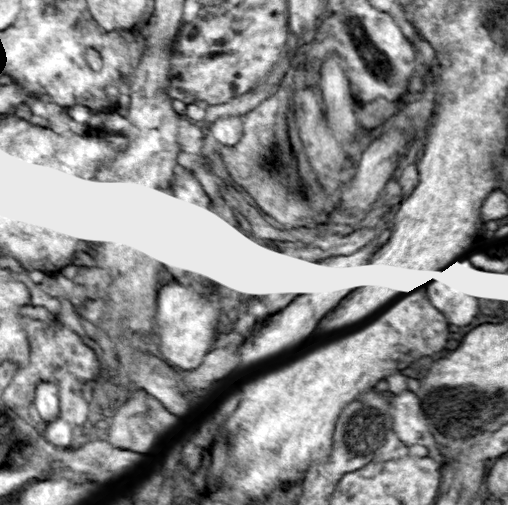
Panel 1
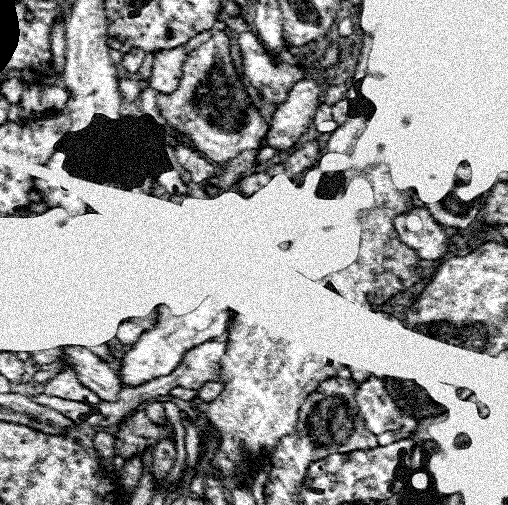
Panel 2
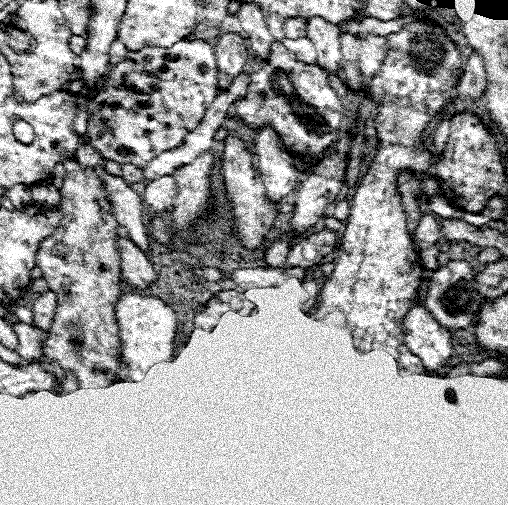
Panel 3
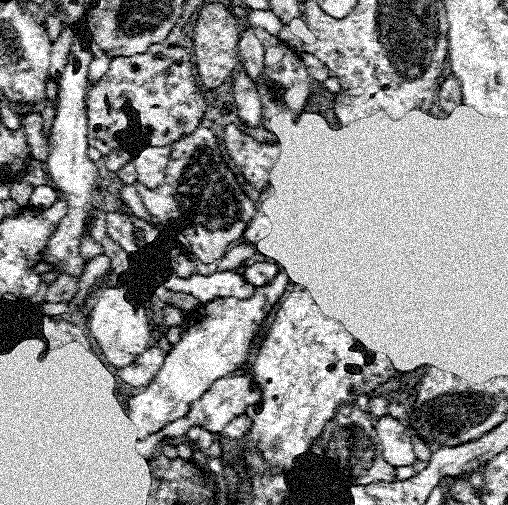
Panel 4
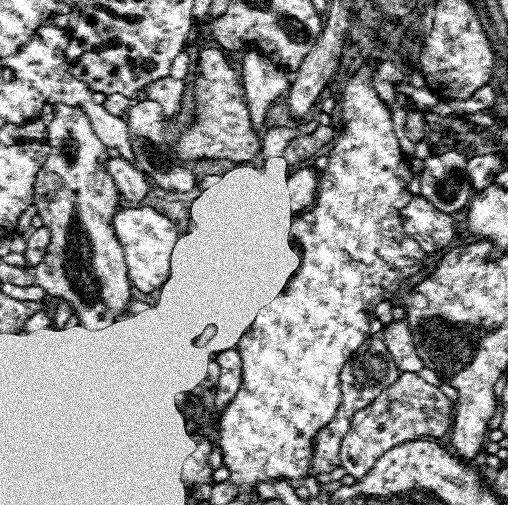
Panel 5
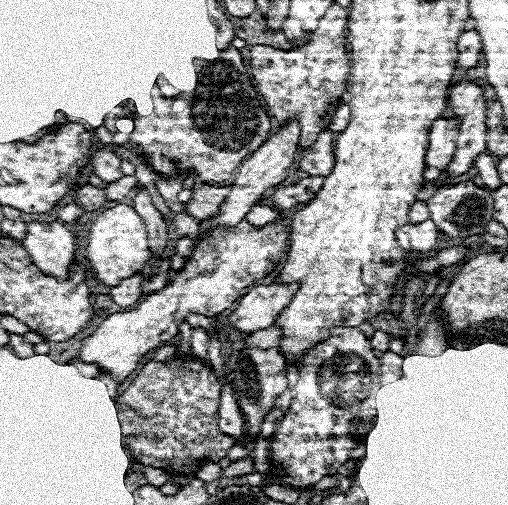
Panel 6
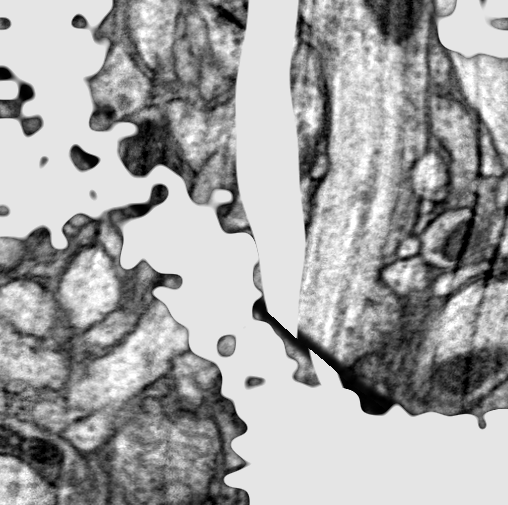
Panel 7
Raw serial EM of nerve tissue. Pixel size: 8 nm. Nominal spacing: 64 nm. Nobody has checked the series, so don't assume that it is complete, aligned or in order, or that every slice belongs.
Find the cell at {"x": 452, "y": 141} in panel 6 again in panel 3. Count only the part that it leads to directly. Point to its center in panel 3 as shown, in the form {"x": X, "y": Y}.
{"x": 428, "y": 233}

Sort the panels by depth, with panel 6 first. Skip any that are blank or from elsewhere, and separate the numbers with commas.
6, 7, 4, 2, 1, 3, 5

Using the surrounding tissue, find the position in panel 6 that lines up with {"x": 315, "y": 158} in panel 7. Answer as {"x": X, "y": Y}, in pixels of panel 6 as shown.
{"x": 336, "y": 113}

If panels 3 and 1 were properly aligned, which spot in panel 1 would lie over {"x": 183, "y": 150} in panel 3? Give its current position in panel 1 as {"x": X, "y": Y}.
{"x": 249, "y": 97}

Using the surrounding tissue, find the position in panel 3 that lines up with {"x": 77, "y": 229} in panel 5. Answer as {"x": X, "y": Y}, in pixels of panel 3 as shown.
{"x": 78, "y": 301}

